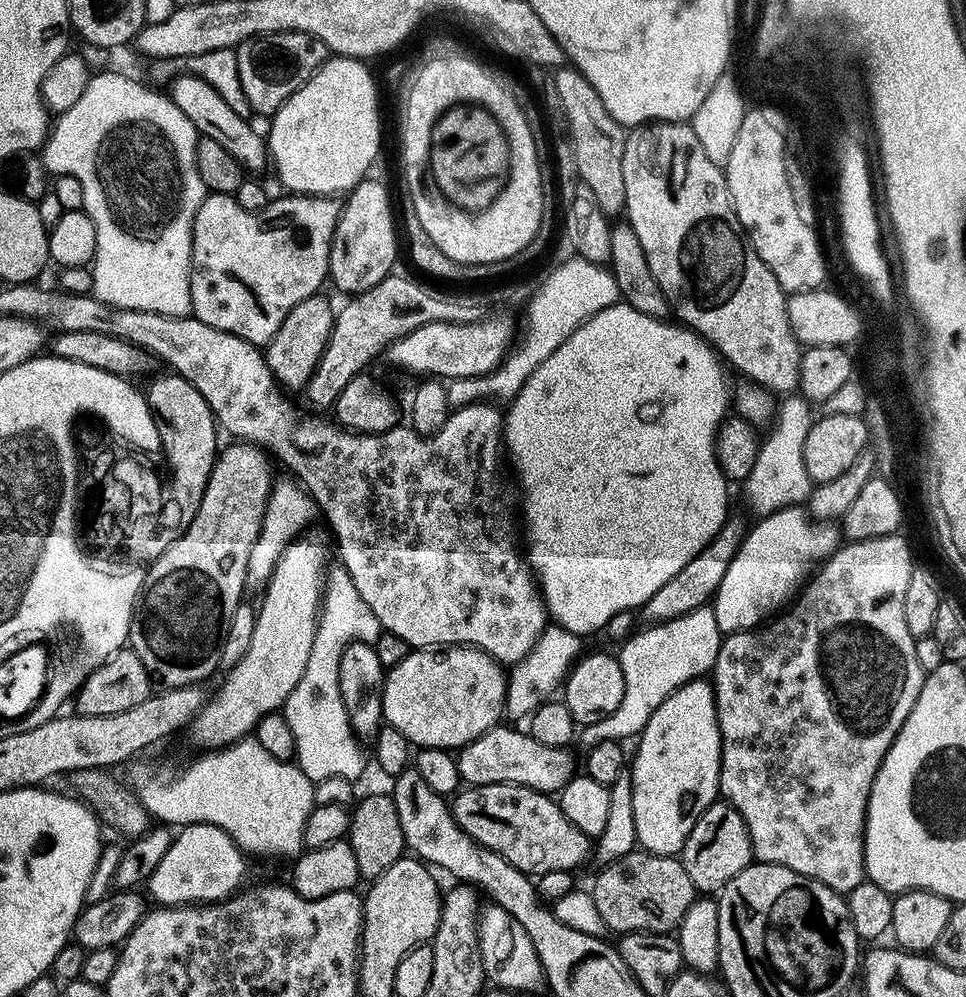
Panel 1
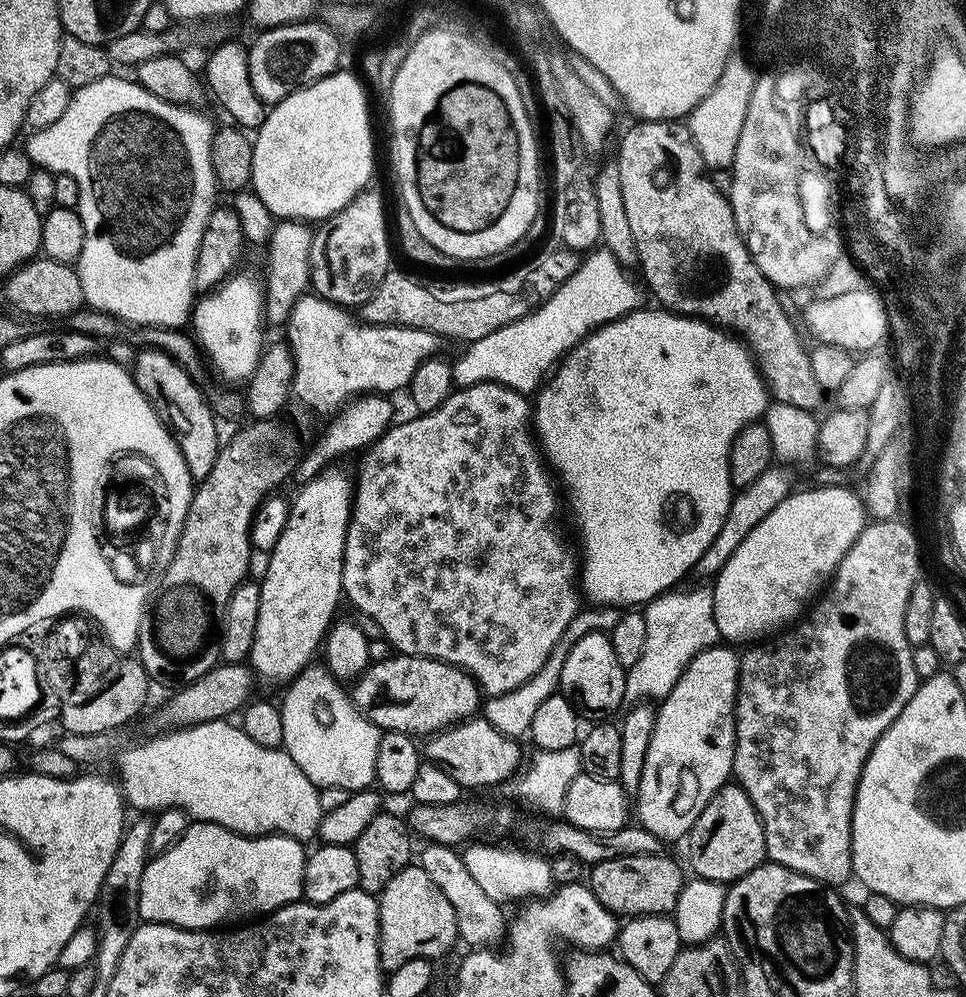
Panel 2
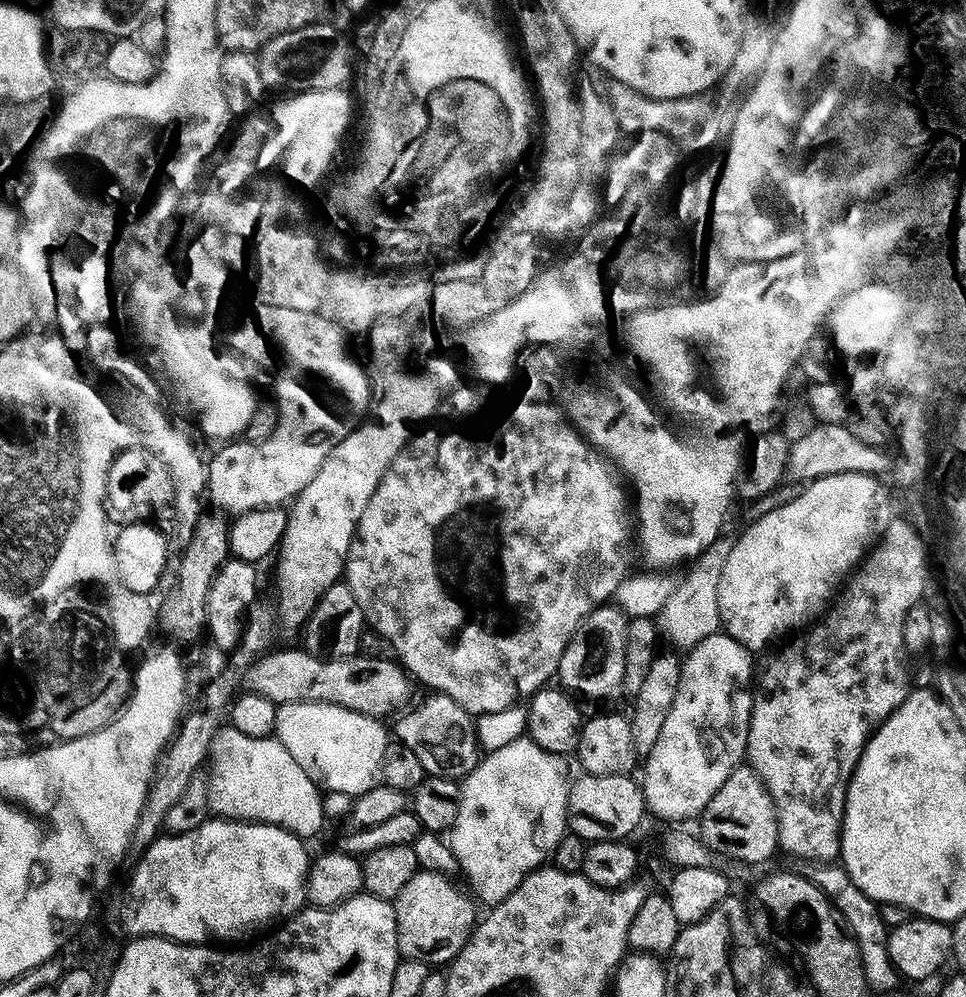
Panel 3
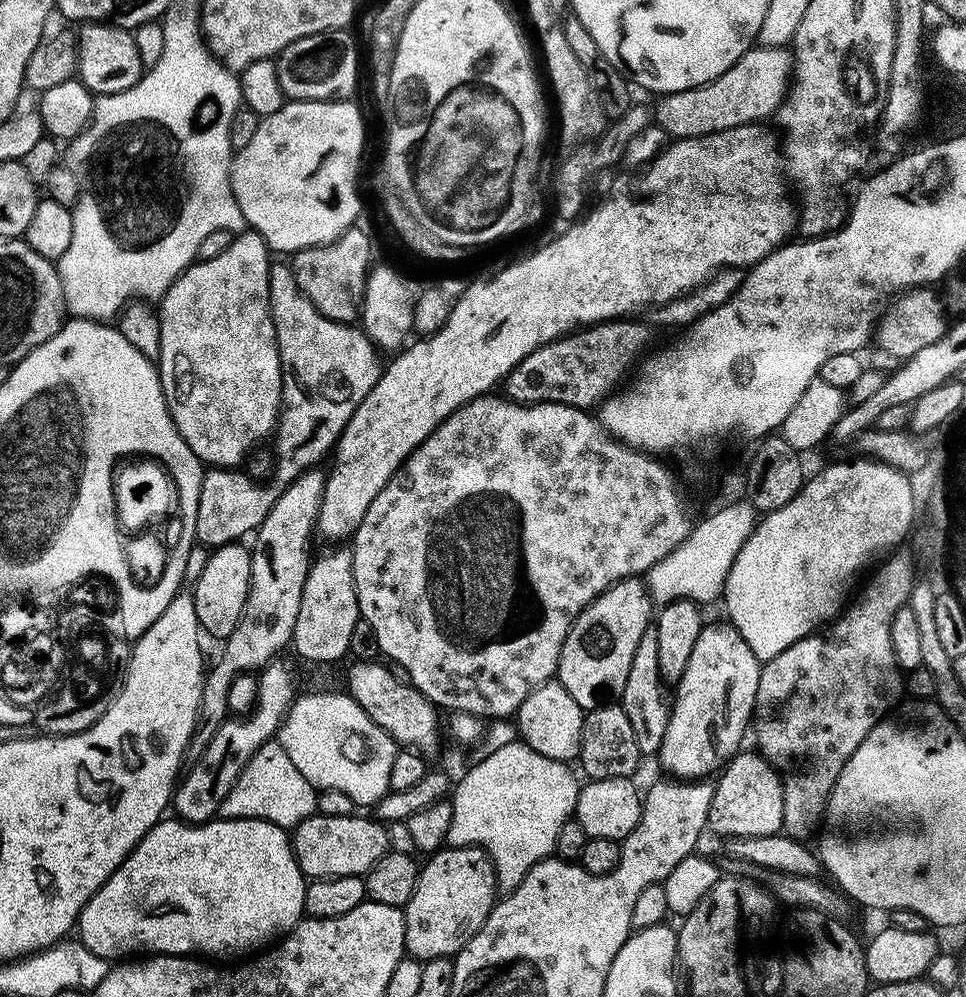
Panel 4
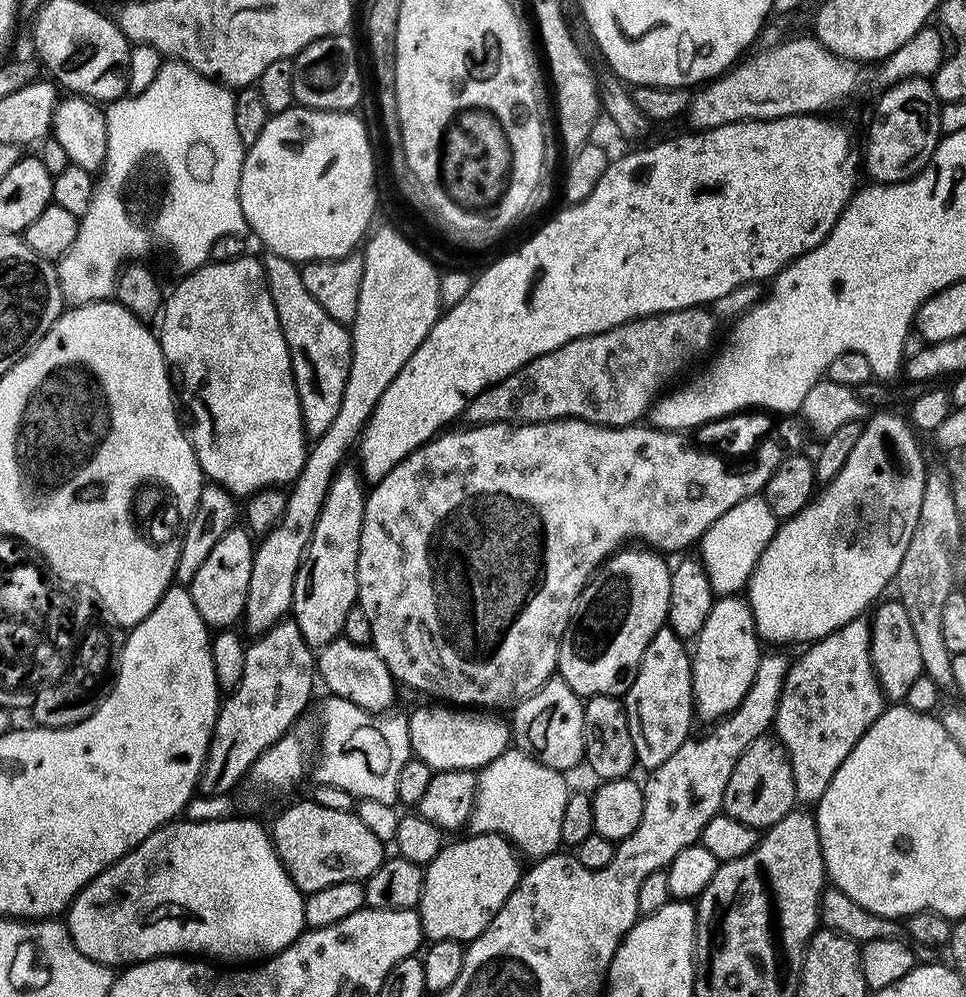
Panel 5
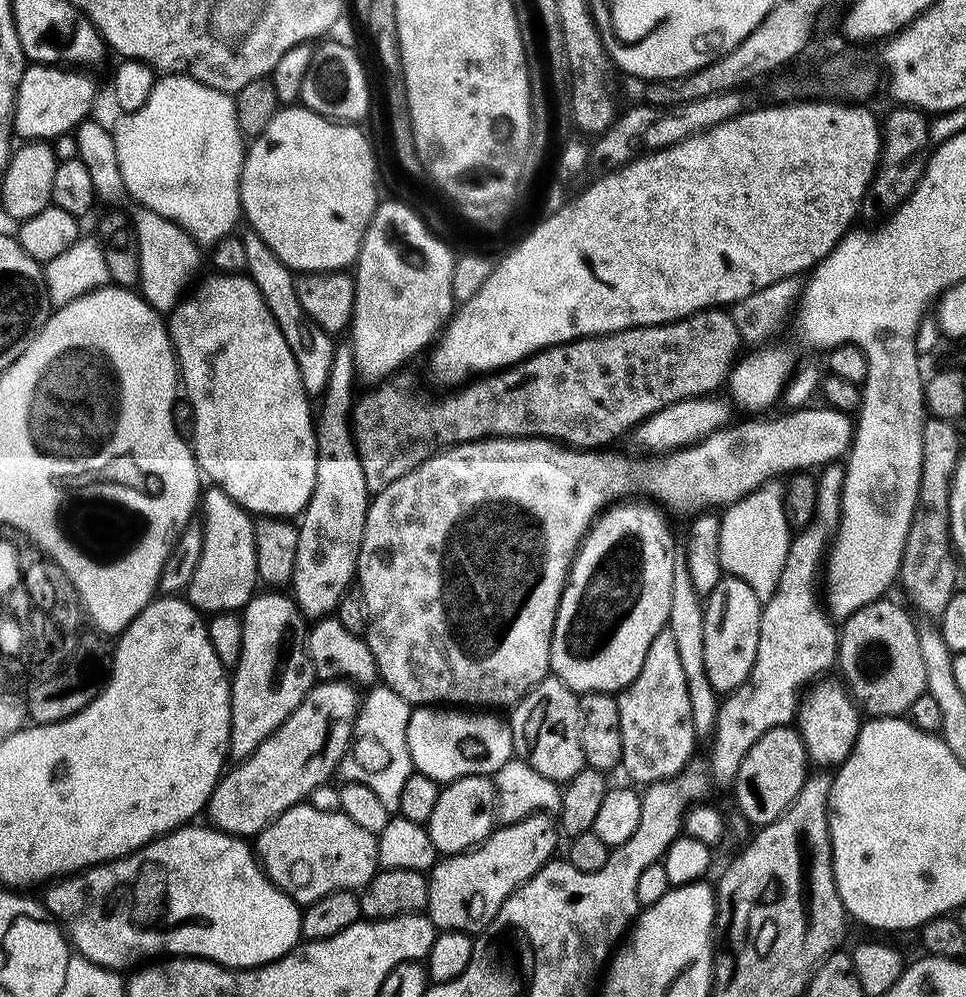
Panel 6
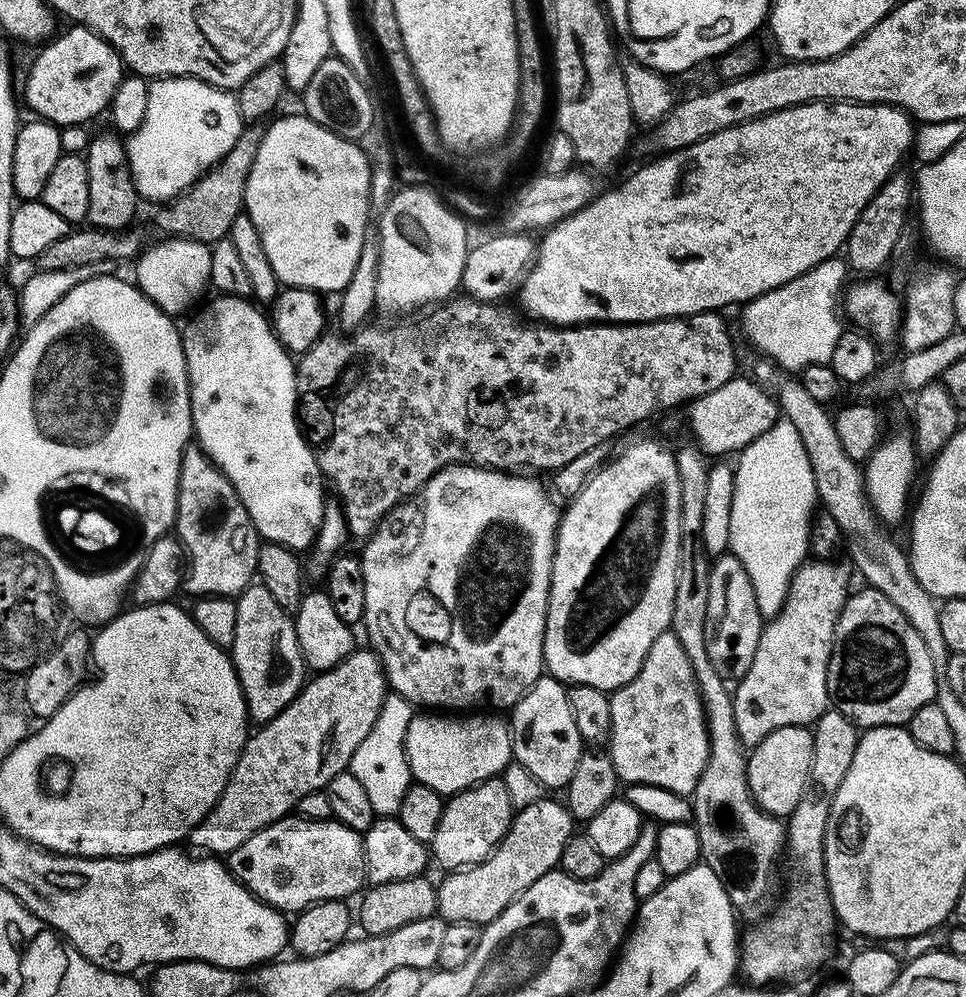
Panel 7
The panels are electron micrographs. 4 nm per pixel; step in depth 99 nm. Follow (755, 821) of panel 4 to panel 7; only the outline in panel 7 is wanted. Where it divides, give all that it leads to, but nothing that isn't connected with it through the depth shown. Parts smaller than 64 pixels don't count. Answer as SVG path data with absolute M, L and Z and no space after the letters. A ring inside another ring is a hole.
M782 726L747 753L748 785L754 802L769 816L787 818L800 805L810 774L810 758L814 754L812 732L807 727Z

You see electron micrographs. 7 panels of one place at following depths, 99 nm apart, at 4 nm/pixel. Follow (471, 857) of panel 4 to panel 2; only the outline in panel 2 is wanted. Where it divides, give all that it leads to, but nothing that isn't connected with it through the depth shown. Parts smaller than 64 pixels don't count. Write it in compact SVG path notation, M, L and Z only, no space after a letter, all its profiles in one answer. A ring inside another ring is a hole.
M409 866L398 870L390 882L386 882L384 889L379 892L380 901L380 966L385 973L398 970L406 962L414 958L422 958L433 962L439 961L439 956L444 956L452 948L452 943L457 943L457 930L455 910L446 900L442 890L430 882L429 875L419 866Z

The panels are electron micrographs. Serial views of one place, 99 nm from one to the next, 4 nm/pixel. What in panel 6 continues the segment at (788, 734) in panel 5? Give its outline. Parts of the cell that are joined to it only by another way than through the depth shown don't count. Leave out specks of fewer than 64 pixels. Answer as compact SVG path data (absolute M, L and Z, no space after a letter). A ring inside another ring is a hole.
M821 678L811 685L801 695L800 706L796 710L794 727L799 732L806 746L809 758L815 758L814 764L820 770L832 770L837 767L837 758L843 758L852 753L854 742L860 733L862 712L852 695L839 679Z

